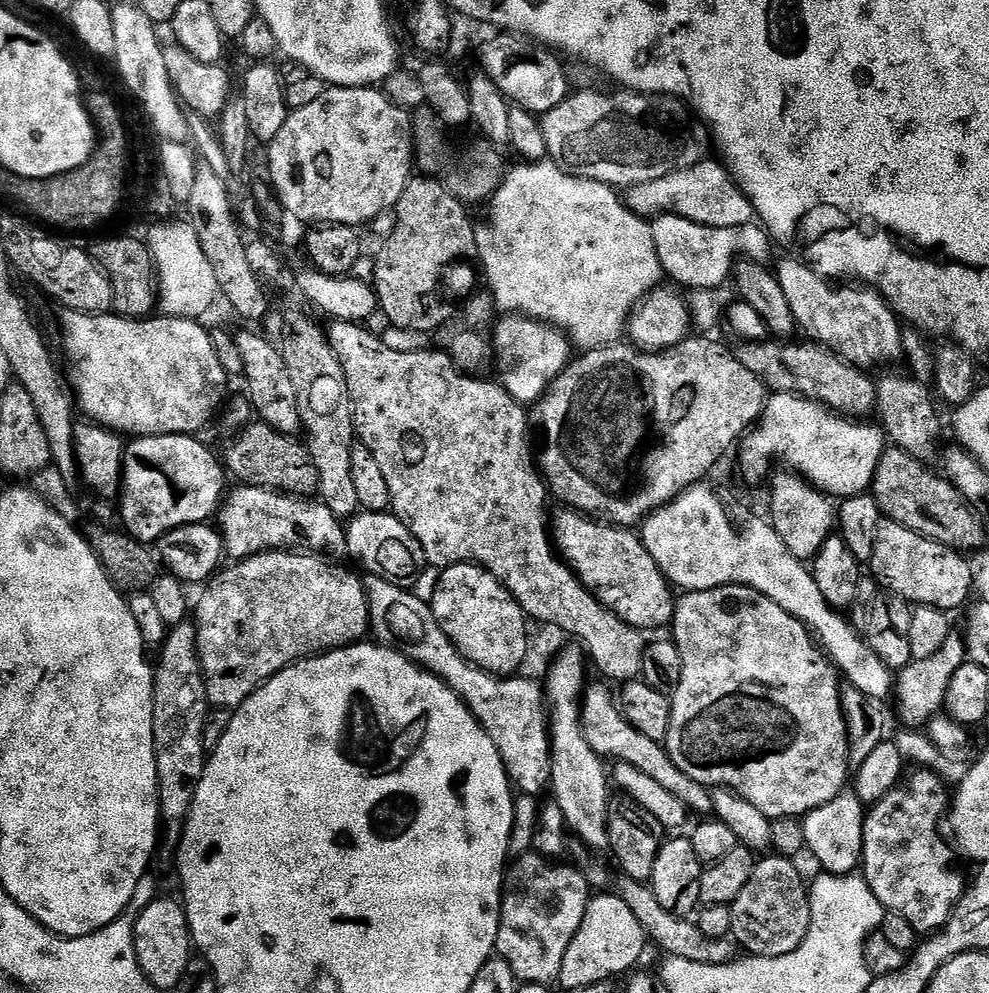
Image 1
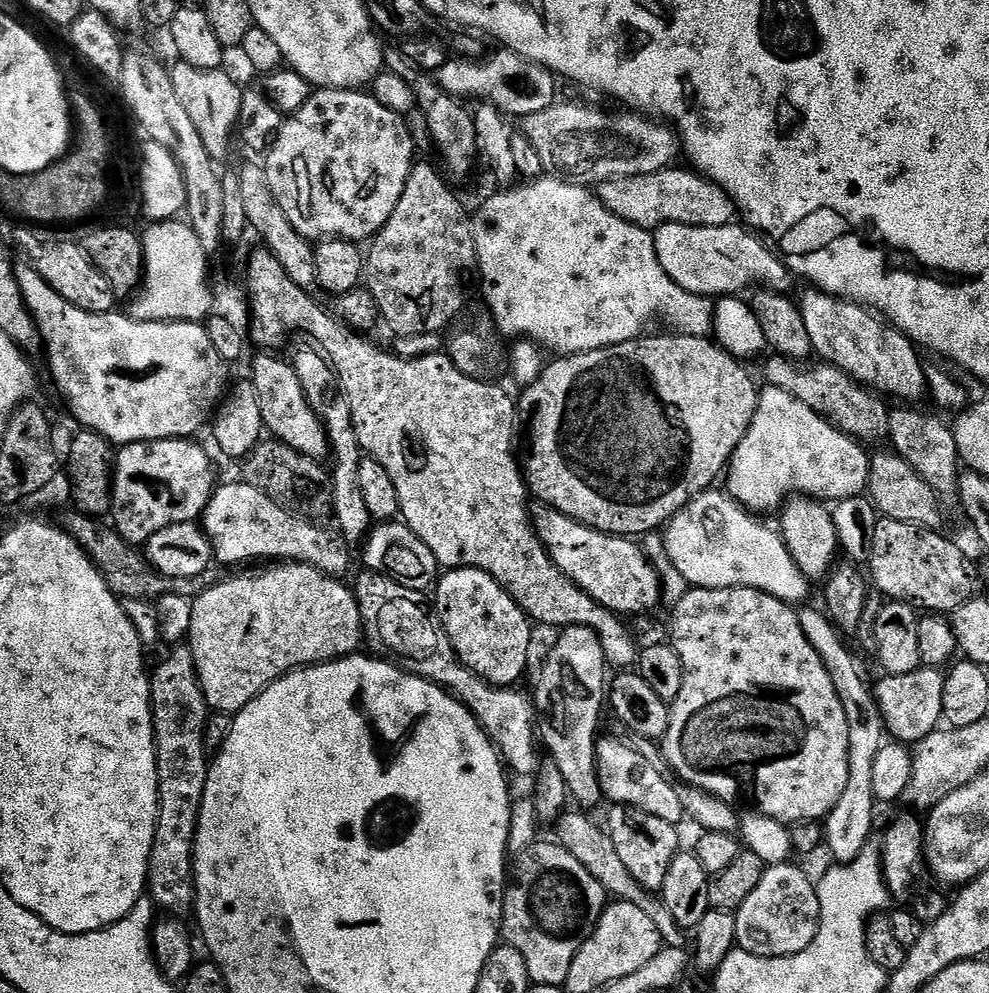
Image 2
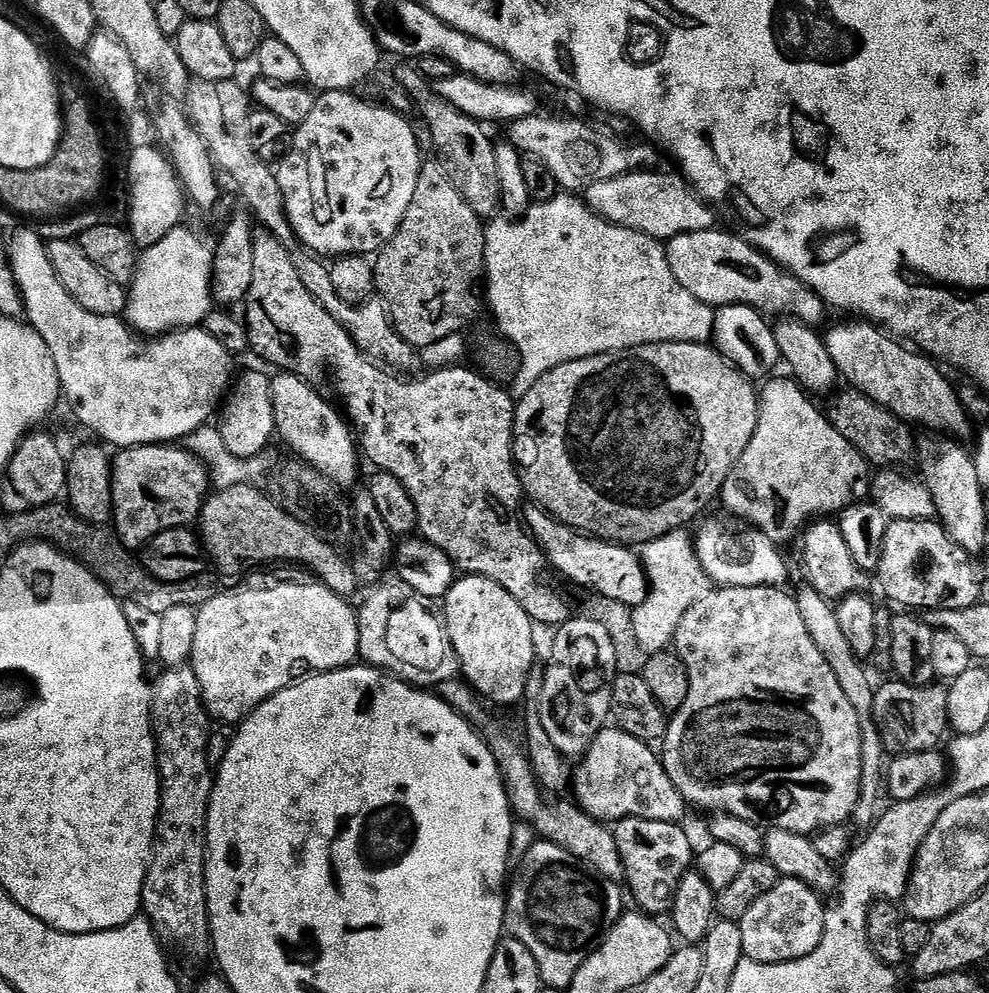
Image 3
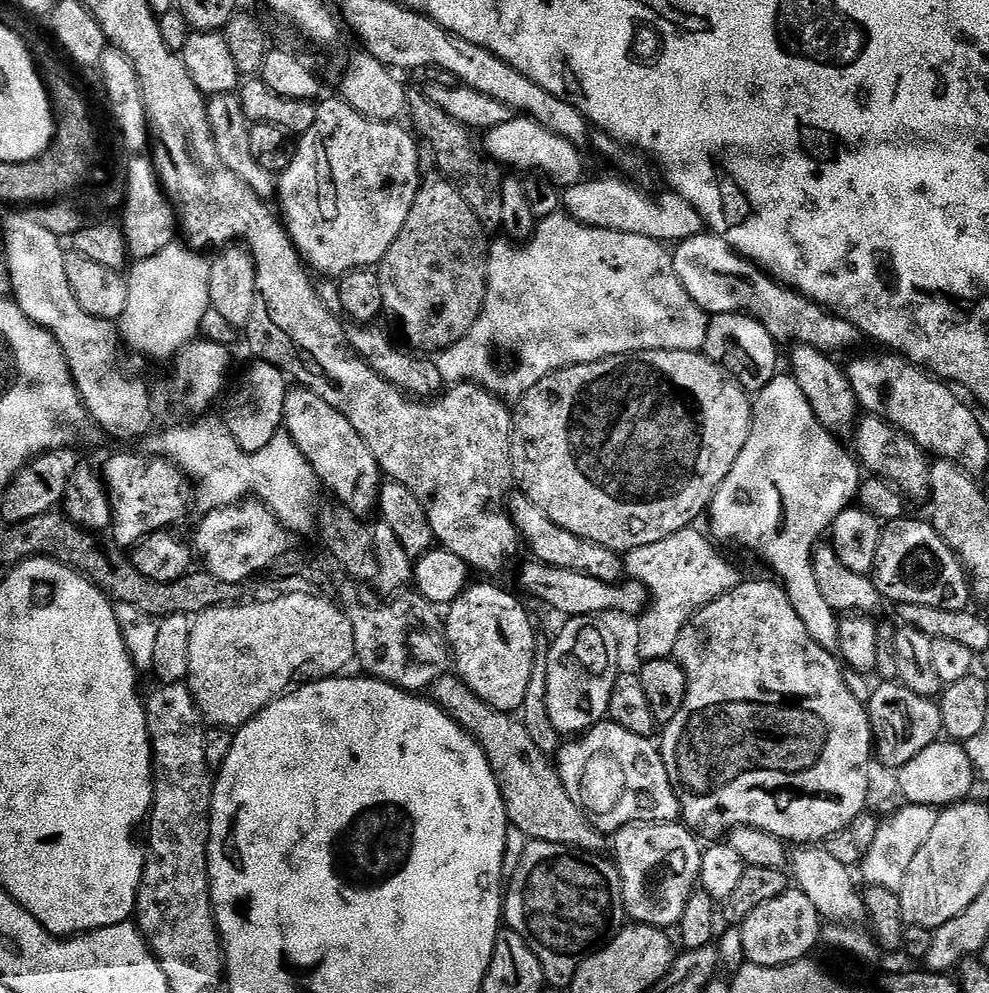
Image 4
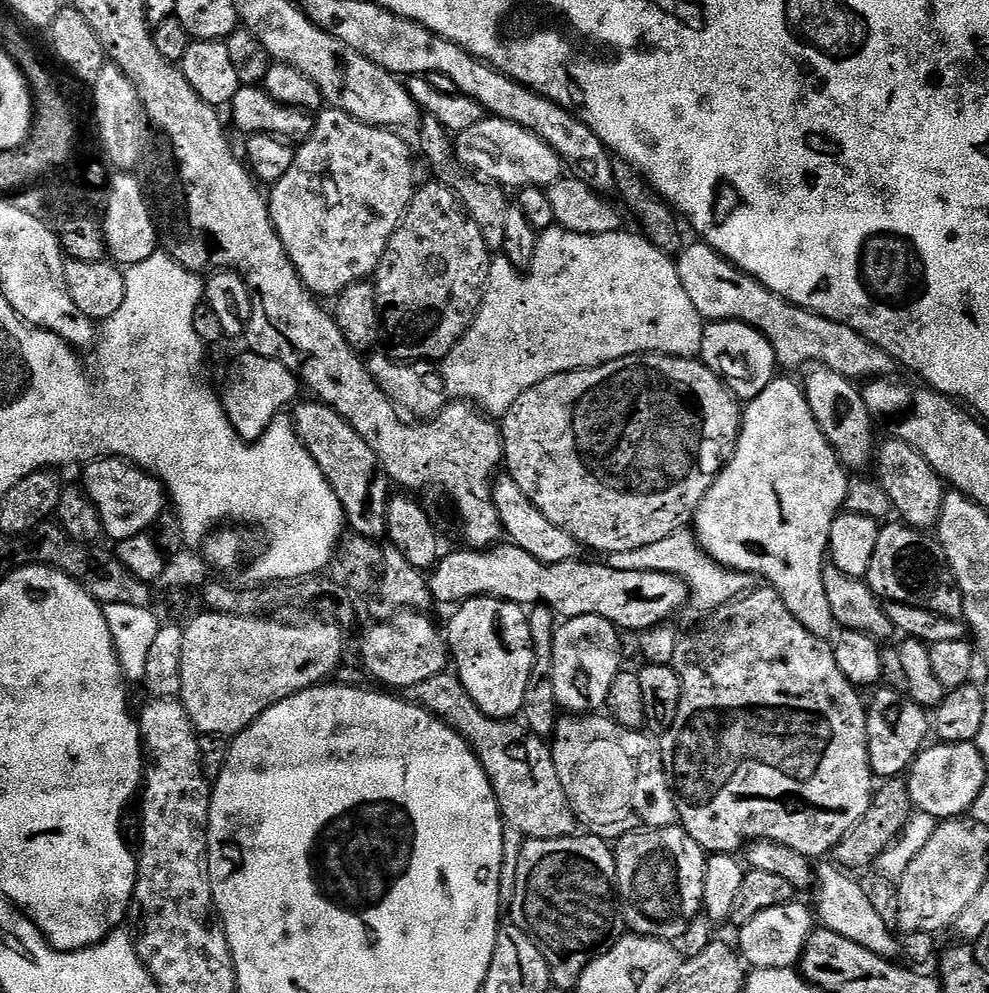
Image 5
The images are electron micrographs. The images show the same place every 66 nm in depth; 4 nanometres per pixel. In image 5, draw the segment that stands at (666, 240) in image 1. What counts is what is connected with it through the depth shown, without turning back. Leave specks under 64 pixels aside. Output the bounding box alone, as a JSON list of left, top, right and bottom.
[676,243,898,382]

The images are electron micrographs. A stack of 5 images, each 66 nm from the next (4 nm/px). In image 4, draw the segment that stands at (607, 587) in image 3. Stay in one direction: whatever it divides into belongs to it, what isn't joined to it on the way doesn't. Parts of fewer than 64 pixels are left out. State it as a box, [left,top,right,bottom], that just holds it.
[506,494,622,584]

